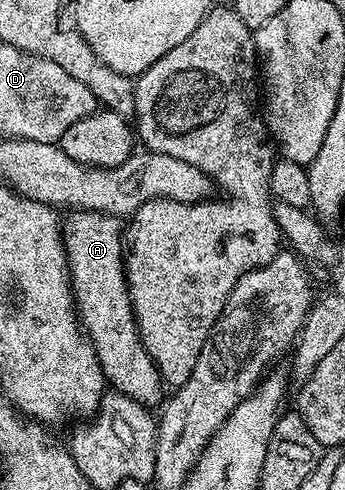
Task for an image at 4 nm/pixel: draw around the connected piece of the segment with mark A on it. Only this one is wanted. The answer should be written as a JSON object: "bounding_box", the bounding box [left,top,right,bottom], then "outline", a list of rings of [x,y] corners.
{"bounding_box":[62,211,165,406],"outline":[[[82,211],[72,212],[71,215],[62,226],[67,271],[71,274],[71,293],[75,297],[79,323],[103,368],[104,382],[114,392],[123,393],[138,405],[158,406],[165,397],[165,382],[147,354],[139,328],[135,325],[135,312],[127,290],[125,233],[120,218]]]}

